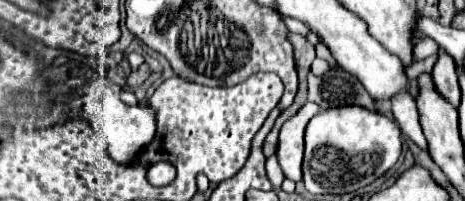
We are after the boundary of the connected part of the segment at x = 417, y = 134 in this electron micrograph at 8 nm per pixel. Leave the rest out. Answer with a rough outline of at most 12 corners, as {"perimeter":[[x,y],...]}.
{"perimeter":[[409,92],[393,96],[393,116],[421,150],[427,150],[419,112]]}

